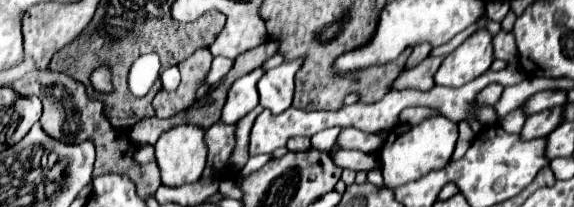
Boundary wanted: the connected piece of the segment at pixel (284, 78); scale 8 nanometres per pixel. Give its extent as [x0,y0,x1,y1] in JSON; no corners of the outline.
[258,59,302,113]

